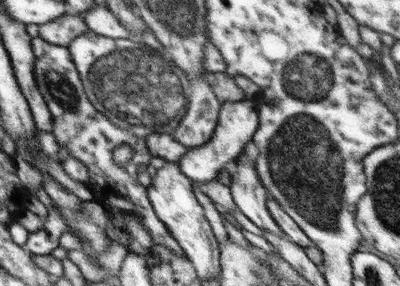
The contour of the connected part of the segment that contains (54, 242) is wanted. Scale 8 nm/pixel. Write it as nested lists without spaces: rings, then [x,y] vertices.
[[[39,187],[35,195],[48,209],[48,218],[40,230],[29,234],[25,250],[33,255],[51,255],[60,246],[60,237],[67,231],[67,225],[61,211],[43,187]]]

